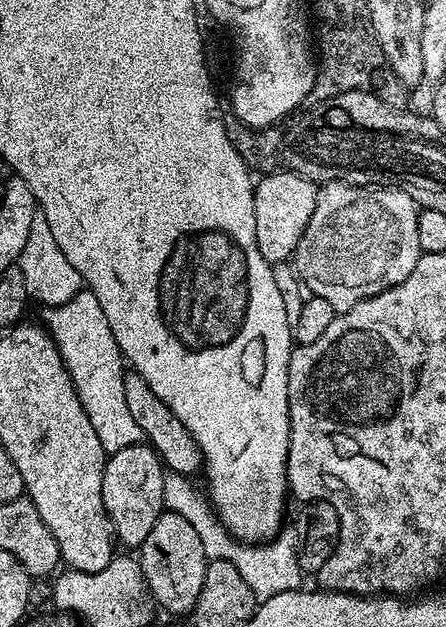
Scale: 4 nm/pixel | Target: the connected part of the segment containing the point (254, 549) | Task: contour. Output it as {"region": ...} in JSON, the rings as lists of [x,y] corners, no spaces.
{"region":[[[165,472],[162,503],[169,512],[188,519],[188,524],[195,529],[196,536],[200,539],[209,562],[231,562],[240,571],[244,583],[251,588],[252,595],[256,596],[259,604],[275,598],[276,595],[297,592],[303,586],[301,583],[304,580],[304,574],[299,563],[299,536],[296,535],[292,525],[283,526],[279,530],[278,536],[267,542],[241,542],[231,536],[228,529],[224,528],[222,521],[214,512],[207,494],[202,491],[197,493],[191,481],[193,480],[185,474]]]}

